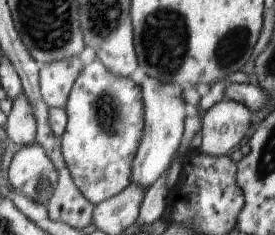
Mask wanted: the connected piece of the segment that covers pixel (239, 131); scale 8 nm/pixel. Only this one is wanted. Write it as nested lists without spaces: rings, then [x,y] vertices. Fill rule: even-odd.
[[[223,99],[221,102],[212,106],[205,114],[202,122],[202,143],[200,151],[208,155],[225,155],[230,154],[231,148],[235,148],[249,132],[249,107],[240,102],[232,101],[231,99]]]

